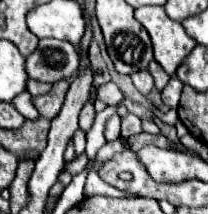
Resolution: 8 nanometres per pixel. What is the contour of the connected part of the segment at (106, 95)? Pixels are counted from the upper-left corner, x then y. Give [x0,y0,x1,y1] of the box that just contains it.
[98,82,122,106]

